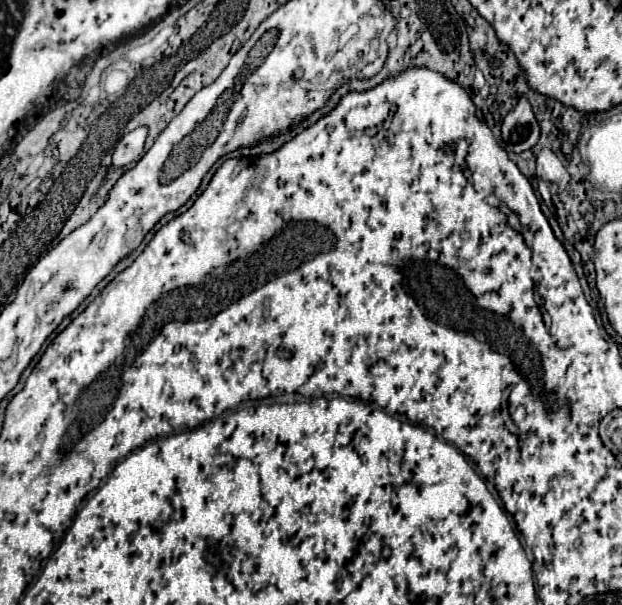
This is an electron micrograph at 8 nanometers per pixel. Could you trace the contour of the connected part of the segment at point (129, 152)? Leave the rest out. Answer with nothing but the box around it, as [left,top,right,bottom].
[112,127,148,167]

